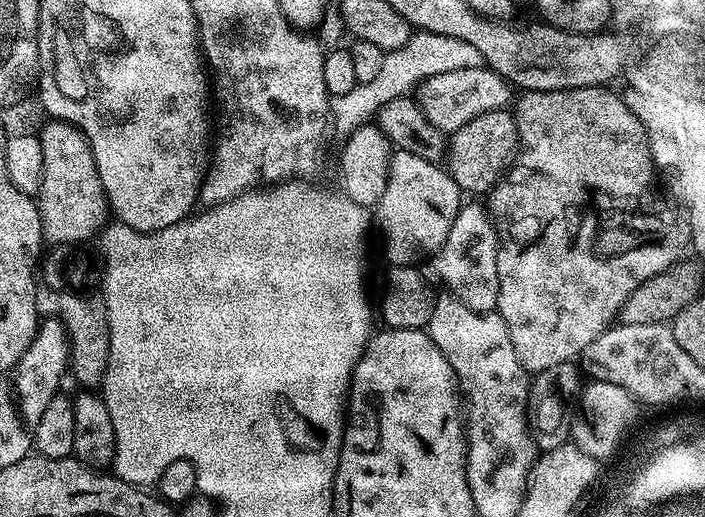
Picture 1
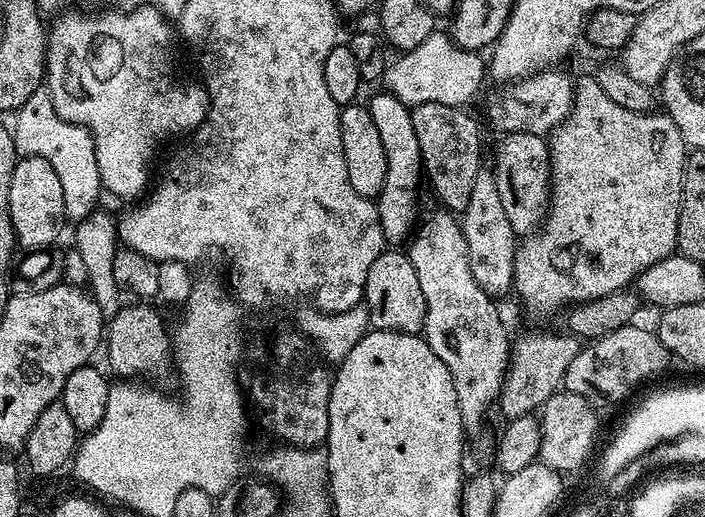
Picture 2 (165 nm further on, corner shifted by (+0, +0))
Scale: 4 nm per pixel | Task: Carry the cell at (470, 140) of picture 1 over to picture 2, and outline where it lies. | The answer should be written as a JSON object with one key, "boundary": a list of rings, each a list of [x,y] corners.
{"boundary":[[[510,132],[500,138],[500,145],[496,148],[496,168],[494,167],[498,195],[502,198],[502,207],[506,209],[506,218],[510,218],[510,226],[516,231],[517,237],[523,238],[539,229],[548,211],[552,171],[552,161],[548,158],[549,141],[543,135],[526,132]]]}

